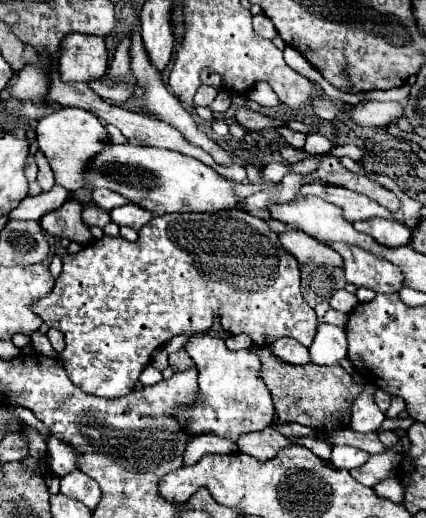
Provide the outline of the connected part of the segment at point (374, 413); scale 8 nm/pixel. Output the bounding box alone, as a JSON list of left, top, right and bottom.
[350,383,386,431]

